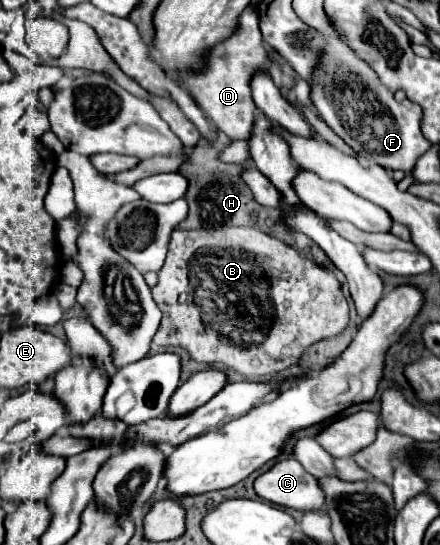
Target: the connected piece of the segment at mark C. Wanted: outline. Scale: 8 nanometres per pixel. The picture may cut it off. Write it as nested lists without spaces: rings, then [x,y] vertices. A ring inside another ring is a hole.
[[[294,458],[280,460],[268,472],[260,474],[254,482],[254,490],[260,498],[292,510],[308,512],[326,506],[326,494],[318,478],[310,476]]]

